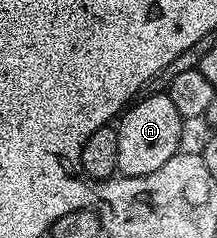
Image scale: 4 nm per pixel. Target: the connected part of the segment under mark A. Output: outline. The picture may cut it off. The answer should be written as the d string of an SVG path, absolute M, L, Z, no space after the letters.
M165 93L146 95L136 98L122 112L117 123L117 165L119 166L118 174L120 176L154 173L161 165L165 164L165 161L169 161L171 157L181 151L179 142L183 139L183 127L185 127L185 120L181 117L181 113L177 113L177 108L173 106L173 101L169 101L169 97Z

